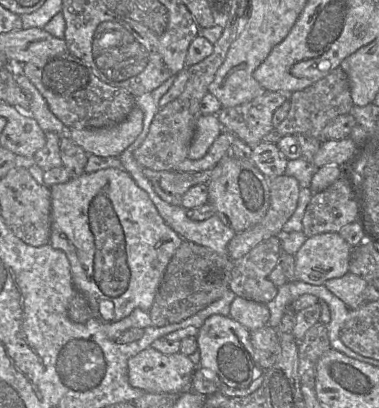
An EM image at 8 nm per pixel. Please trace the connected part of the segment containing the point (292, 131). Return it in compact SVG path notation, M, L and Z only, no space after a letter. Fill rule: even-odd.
M339 66L314 84L290 96L291 107L286 118L262 139L277 144L286 135L307 134L324 139L325 127L339 115L347 114L354 106L346 73Z

